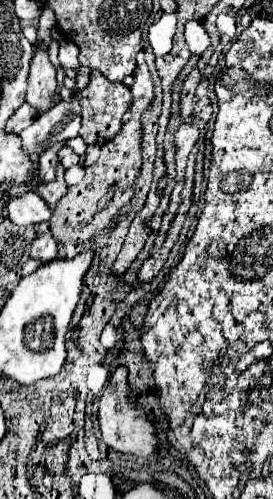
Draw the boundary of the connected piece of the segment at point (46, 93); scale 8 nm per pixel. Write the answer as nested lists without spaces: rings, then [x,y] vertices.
[[[37,51],[31,59],[29,71],[29,89],[27,89],[27,103],[37,109],[37,113],[47,113],[49,107],[55,105],[55,67],[51,65],[47,53]]]

